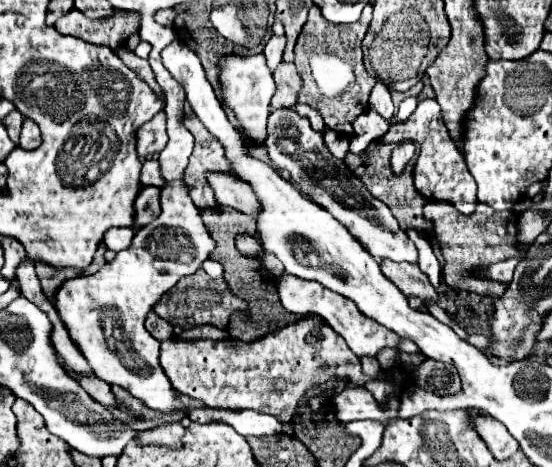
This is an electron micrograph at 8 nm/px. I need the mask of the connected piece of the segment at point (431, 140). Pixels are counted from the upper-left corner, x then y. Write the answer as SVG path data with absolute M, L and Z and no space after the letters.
M420 100L416 110L408 120L392 124L390 130L382 136L382 142L414 142L418 146L418 160L414 168L414 186L428 200L446 200L452 202L462 214L472 214L476 210L476 182L468 174L464 156L456 148L454 140L448 134L448 128L442 122L440 106L436 100Z

